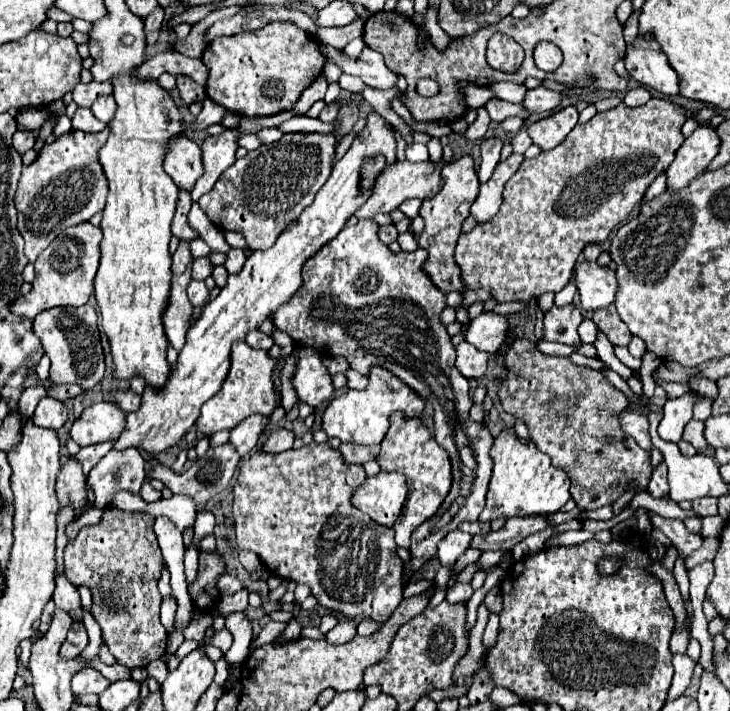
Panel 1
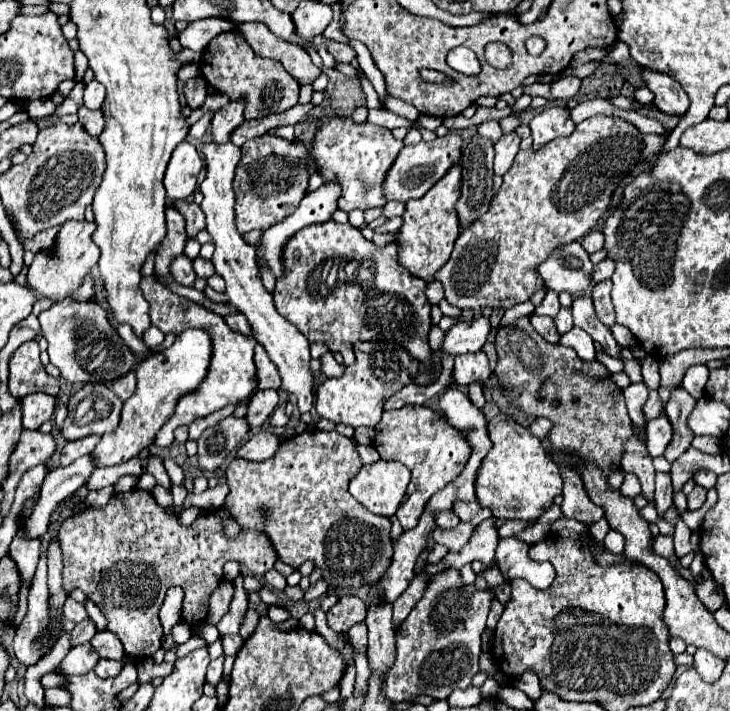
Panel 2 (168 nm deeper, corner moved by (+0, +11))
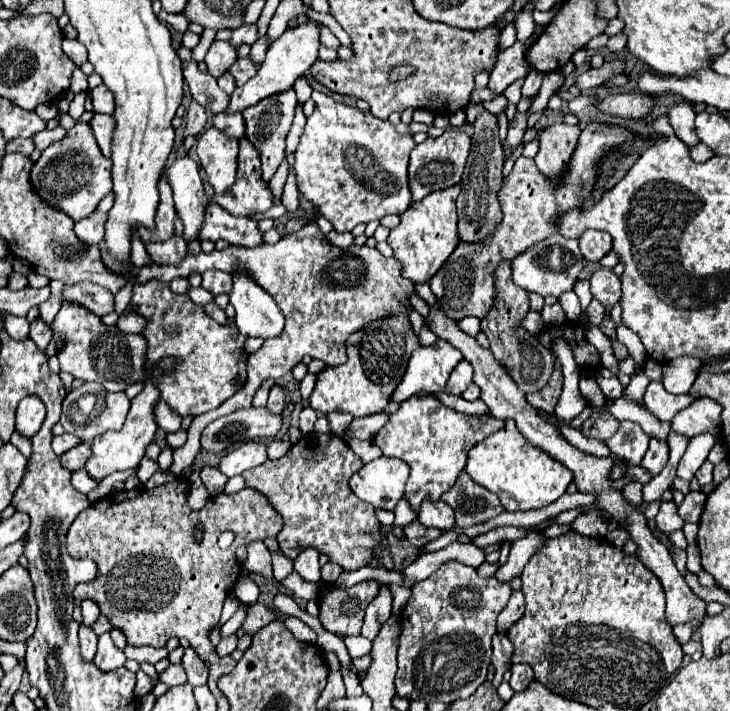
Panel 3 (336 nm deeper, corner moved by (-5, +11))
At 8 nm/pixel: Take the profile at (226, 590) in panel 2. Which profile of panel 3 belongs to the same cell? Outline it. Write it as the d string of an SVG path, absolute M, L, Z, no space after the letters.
M255 602L247 610L247 618L243 622L243 630L245 630L245 634L253 636L257 630L261 630L265 624L269 624L273 620L277 620L277 614L271 608Z

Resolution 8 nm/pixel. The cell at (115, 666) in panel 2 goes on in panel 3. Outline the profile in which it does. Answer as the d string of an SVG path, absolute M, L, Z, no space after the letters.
M109 632L99 636L99 644L97 644L97 652L95 652L93 664L99 670L117 670L117 668L121 668L125 664L125 654L123 654L123 650L119 650L113 644Z

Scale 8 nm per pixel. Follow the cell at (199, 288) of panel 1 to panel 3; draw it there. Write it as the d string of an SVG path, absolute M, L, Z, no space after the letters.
M171 236L165 242L149 244L145 248L147 248L147 254L151 256L151 260L157 262L157 264L175 264L187 252L187 244L181 236Z

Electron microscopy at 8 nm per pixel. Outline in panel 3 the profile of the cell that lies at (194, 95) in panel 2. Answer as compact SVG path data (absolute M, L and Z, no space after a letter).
M191 102L191 108L187 112L187 118L185 118L185 130L183 130L183 136L195 136L203 130L207 122L207 114L205 114L205 108L197 102Z

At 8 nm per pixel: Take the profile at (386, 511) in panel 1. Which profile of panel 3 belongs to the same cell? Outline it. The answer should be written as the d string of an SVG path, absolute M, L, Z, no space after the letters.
M381 456L369 464L363 464L363 468L349 478L349 486L371 506L393 510L403 496L407 476L409 466L403 460Z

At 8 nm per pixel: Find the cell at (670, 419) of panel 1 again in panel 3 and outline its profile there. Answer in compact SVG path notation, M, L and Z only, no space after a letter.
M651 440L649 444L649 450L645 452L643 460L641 460L641 468L645 468L651 476L657 476L657 472L661 472L661 468L665 466L667 462L667 456L669 456L669 448L665 442L659 442L659 440Z

